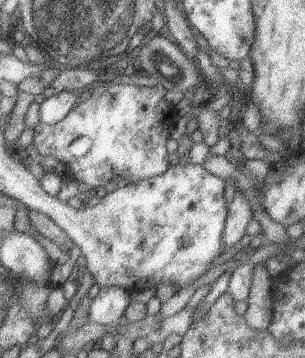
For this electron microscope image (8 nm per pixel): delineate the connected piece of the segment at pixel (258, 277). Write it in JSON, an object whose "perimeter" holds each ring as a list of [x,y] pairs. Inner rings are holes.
{"perimeter":[[[265,263],[254,266],[248,297],[245,300],[248,309],[242,316],[250,329],[267,330],[272,317],[271,277],[265,269]]]}

